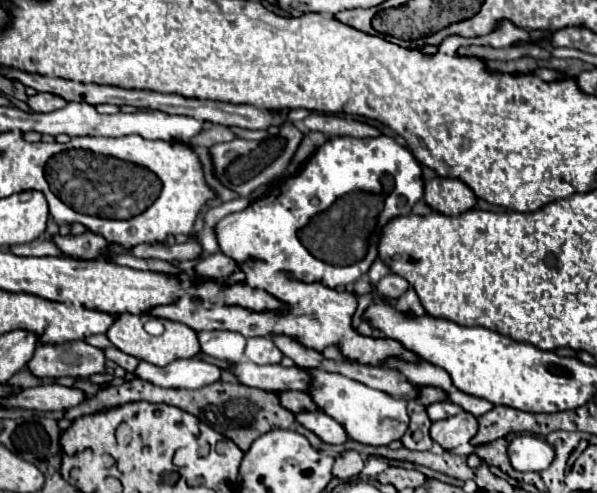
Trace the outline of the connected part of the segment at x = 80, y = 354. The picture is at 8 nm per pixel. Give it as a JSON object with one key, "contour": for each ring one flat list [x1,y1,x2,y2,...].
{"contour":[[66,342,60,346,44,344,36,348,32,360,28,362,28,370,38,378,86,378,90,374,104,372,104,368,104,350,90,346,88,342]]}

